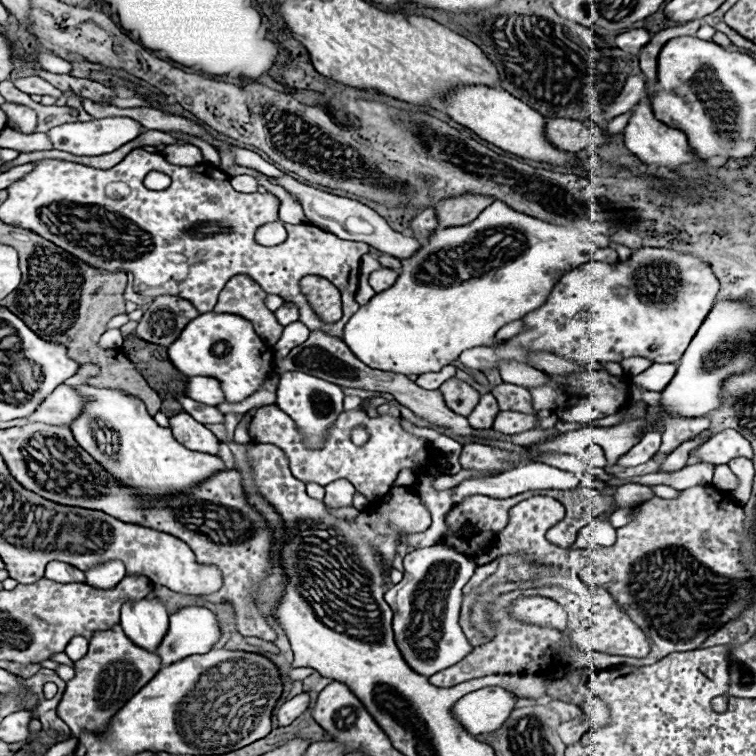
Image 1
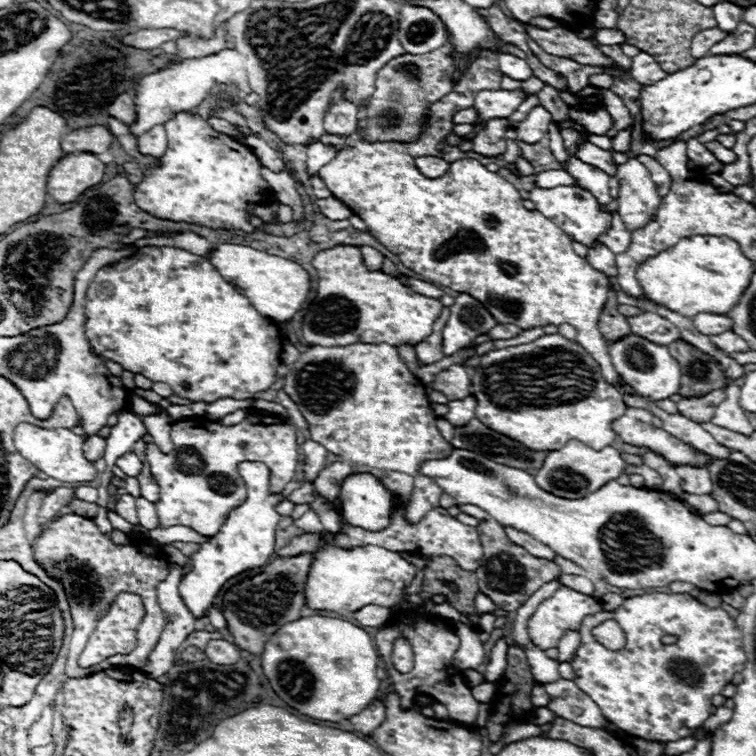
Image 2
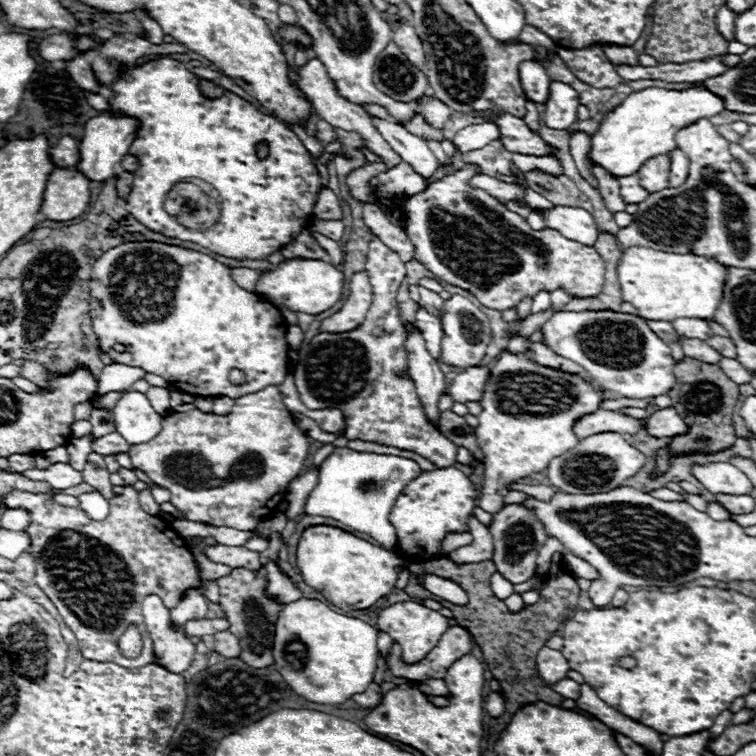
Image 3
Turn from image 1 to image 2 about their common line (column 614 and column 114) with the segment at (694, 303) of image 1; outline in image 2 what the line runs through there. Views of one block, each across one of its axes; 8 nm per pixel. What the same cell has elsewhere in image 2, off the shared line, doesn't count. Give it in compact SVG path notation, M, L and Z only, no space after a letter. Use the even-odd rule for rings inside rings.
M144 246L140 248L136 254L118 260L116 264L108 264L104 268L98 270L98 274L94 276L94 280L88 286L86 292L86 336L90 340L90 344L94 346L94 350L112 360L118 362L124 370L132 372L132 374L142 374L148 376L152 382L164 382L168 384L176 396L180 398L188 398L192 402L214 402L218 398L236 398L236 400L246 400L246 398L254 398L256 392L268 390L274 380L276 380L276 370L280 366L280 352L282 352L282 342L280 342L280 328L274 320L260 316L254 306L248 302L246 296L242 296L230 282L226 282L220 272L208 262L208 258L204 256L196 256L188 250L182 248L172 248L172 246Z

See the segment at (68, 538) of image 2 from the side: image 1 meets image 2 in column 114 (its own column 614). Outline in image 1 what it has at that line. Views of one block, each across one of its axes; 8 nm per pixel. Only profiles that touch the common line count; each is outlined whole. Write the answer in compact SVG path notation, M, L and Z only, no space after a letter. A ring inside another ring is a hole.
M692 486L678 494L674 500L650 498L634 508L632 520L618 528L618 540L608 548L594 548L594 584L606 588L622 608L628 608L630 618L642 626L650 636L652 650L646 658L622 658L606 656L600 652L592 654L592 666L598 670L608 670L614 666L650 666L668 656L670 652L690 652L700 648L700 644L712 636L726 620L738 618L746 604L750 604L752 584L746 580L746 566L740 558L740 538L744 532L744 510L734 504L728 492L716 486Z

